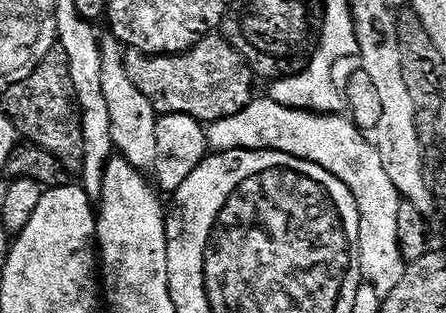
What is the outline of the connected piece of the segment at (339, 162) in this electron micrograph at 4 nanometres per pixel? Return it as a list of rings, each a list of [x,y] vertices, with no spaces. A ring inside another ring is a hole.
[[[270,99],[251,100],[237,115],[229,115],[206,126],[207,143],[212,150],[228,153],[234,149],[272,149],[309,163],[325,167],[329,175],[341,179],[353,195],[359,212],[359,275],[380,295],[386,295],[401,283],[408,264],[397,241],[397,211],[400,203],[397,187],[381,164],[381,155],[347,115],[310,113],[308,109],[285,107]]]

